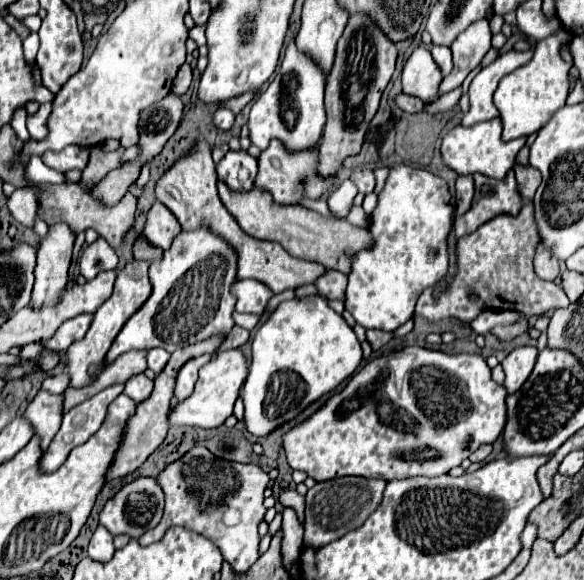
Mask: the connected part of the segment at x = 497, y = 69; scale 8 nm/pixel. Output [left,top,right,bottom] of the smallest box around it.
[462,49,532,127]

